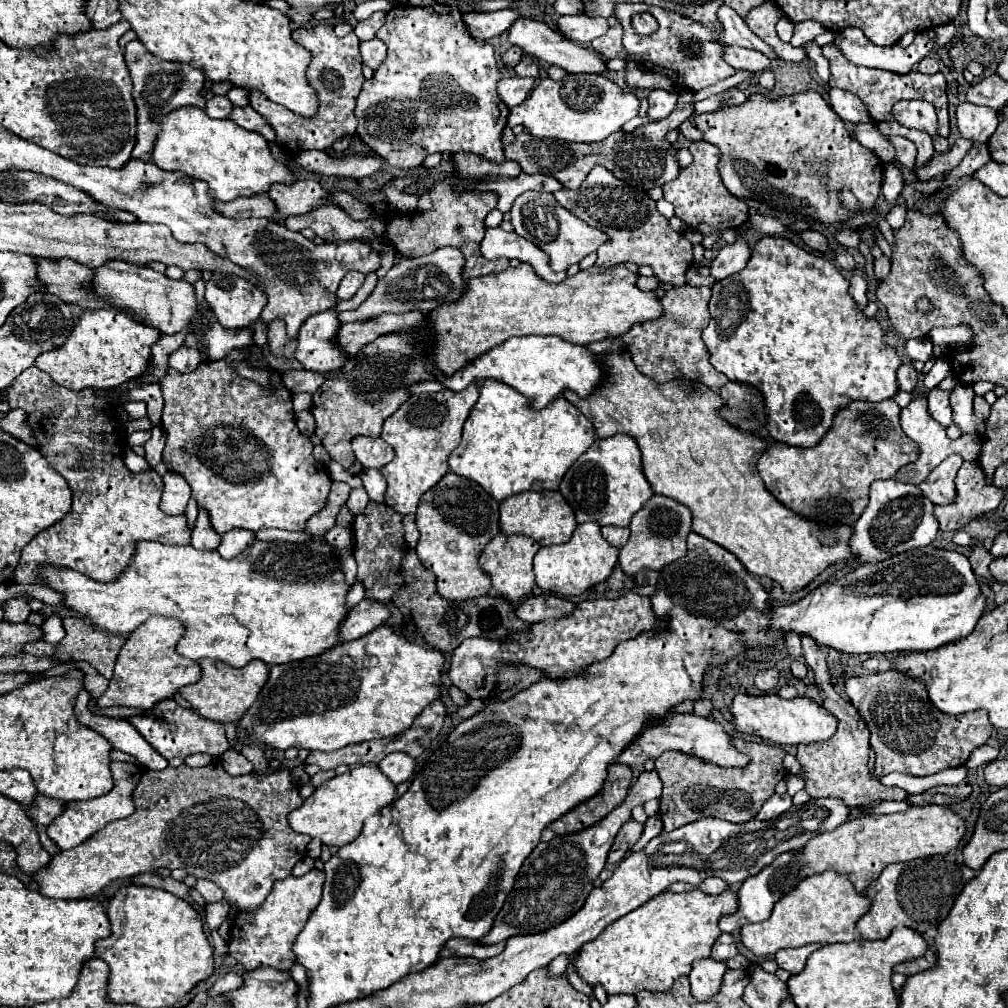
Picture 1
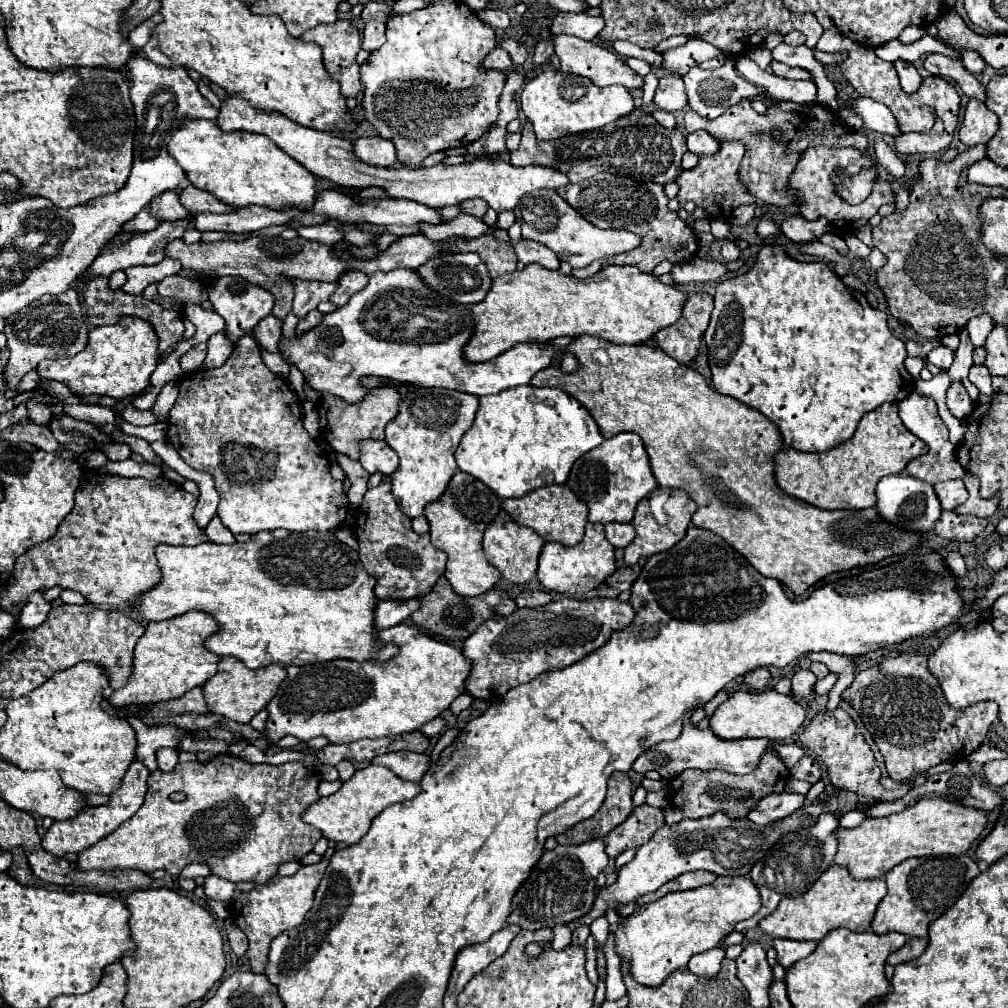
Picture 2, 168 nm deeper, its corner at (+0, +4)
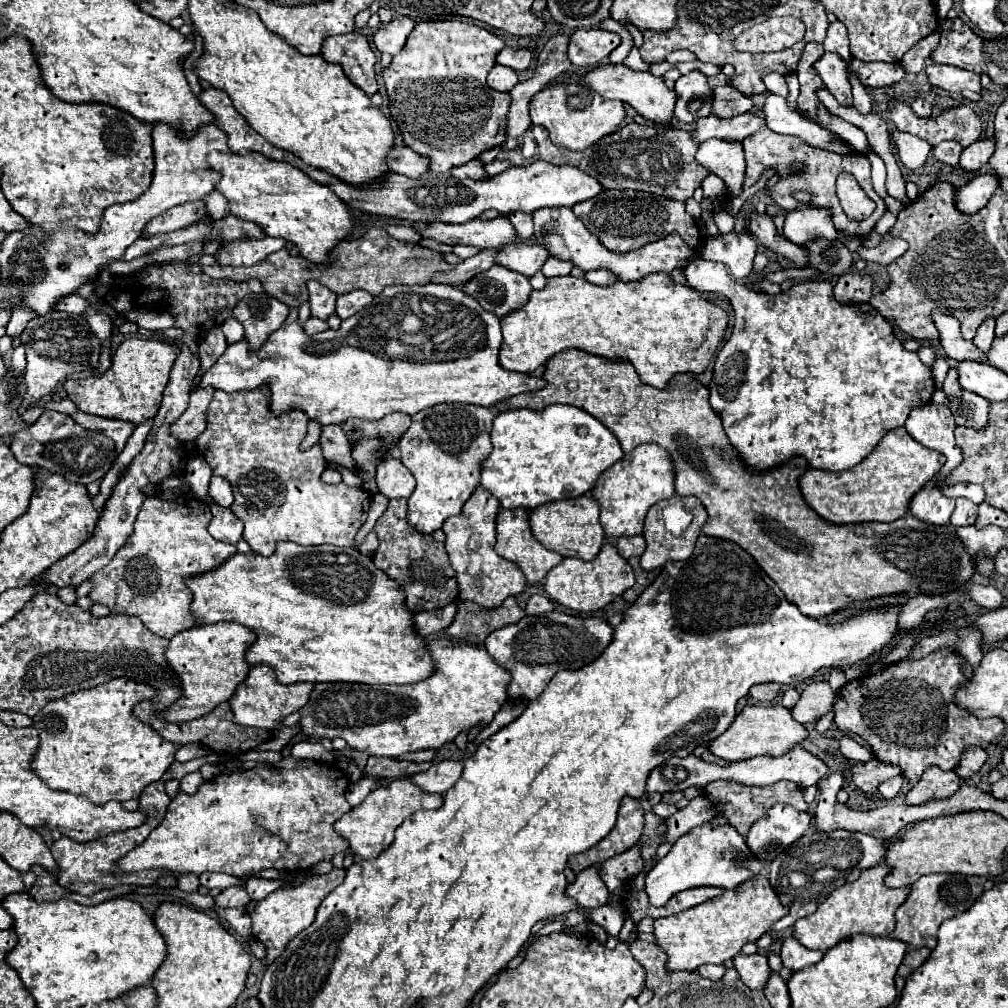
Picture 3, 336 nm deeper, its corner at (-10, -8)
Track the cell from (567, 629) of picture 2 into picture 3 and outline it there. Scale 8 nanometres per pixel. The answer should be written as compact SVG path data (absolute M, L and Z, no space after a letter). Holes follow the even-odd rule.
M555 609L543 615L525 615L519 623L505 625L493 631L485 639L485 647L495 659L495 663L503 665L513 675L513 683L507 687L509 697L537 699L557 671L563 671L565 667L581 669L583 665L595 661L607 649L611 637L613 637L613 627L605 619L599 617L583 619Z

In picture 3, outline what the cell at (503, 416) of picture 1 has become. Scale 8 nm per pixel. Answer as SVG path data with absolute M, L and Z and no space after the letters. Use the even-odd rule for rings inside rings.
M551 405L537 413L531 409L515 409L499 413L493 421L491 443L493 451L483 463L481 487L491 491L491 495L495 495L495 499L505 509L515 507L535 509L551 501L585 495L595 487L597 477L623 457L623 451L615 435L607 431L607 427L603 427L603 423L599 423L593 415L587 415L583 409L571 405Z

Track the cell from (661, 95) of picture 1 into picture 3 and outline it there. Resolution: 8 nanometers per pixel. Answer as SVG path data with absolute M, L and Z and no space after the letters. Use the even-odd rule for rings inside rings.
M693 69L675 81L675 93L679 101L675 105L675 117L681 123L695 123L713 111L713 89L707 83L707 75Z

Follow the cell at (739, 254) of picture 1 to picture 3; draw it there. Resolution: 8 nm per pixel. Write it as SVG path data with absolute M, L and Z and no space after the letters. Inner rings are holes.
M747 229L707 237L701 248L702 259L725 263L737 281L751 275L755 253L757 241Z

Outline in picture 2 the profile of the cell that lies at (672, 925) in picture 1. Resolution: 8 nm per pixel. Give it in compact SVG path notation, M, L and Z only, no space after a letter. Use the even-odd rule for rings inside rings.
M717 877L711 885L689 891L667 893L665 897L639 905L629 917L621 917L613 931L615 949L623 963L629 963L629 975L641 985L661 985L673 971L687 967L687 961L719 945L733 927L749 919L761 907L757 887L745 877Z

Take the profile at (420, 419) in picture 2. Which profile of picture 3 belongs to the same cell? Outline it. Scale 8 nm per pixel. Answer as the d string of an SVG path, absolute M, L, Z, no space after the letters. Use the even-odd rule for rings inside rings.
M443 403L413 415L411 427L399 441L399 449L401 463L417 479L417 487L409 497L407 517L417 531L433 533L441 529L447 517L461 513L463 503L479 487L481 465L493 449L489 439L493 417L491 409L467 403Z

